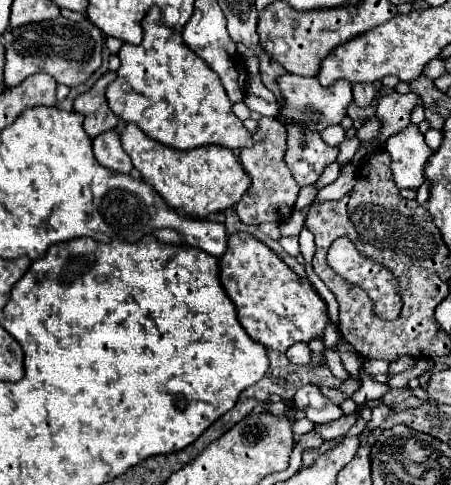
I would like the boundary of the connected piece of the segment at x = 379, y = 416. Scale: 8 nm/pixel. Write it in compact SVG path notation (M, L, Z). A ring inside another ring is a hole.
M380 405L380 407L372 409L372 419L370 419L370 421L366 423L366 427L364 427L364 435L370 435L370 431L378 429L378 427L384 423L384 419L388 417L388 413L390 413L390 409L388 409L386 405Z

